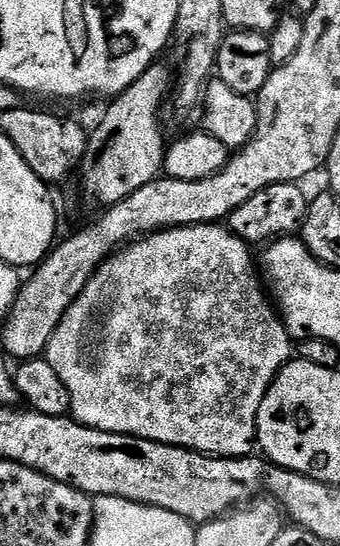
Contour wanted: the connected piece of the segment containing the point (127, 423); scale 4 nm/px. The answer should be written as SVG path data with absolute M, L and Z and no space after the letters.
M205 223L195 227L170 227L166 231L155 231L105 259L80 293L80 297L76 297L74 304L64 313L44 352L44 358L52 365L52 369L56 369L60 381L64 381L64 389L68 389L70 415L92 429L183 447L202 455L216 455L223 459L249 456L253 452L250 450L255 450L256 447L260 405L278 372L292 358L290 332L264 290L263 280L256 270L255 256L253 259L250 251L248 244L235 235L229 226Z

